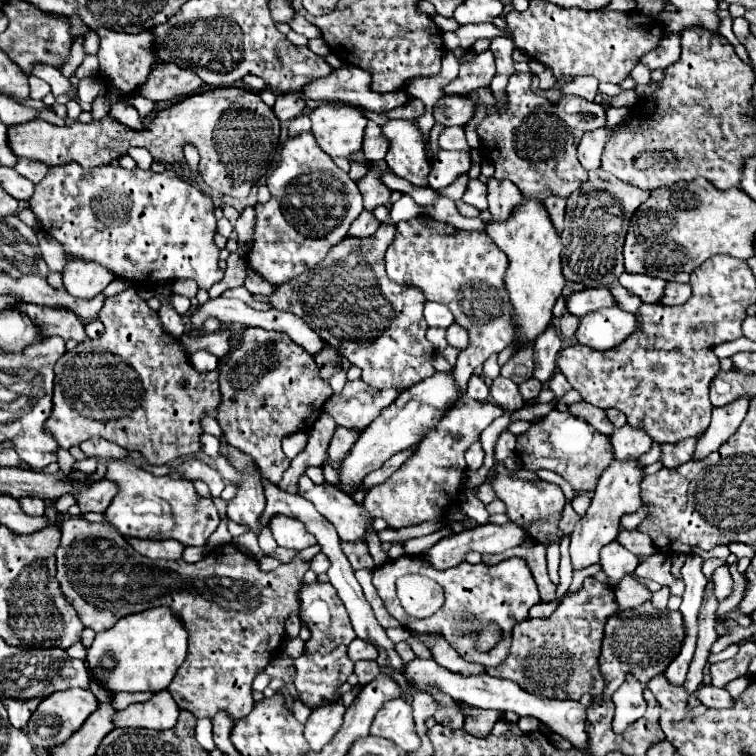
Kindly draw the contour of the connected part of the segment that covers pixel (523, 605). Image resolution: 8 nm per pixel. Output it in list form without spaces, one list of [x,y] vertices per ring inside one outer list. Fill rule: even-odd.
[[[400,556],[396,560],[388,560],[386,564],[382,566],[376,566],[374,568],[374,578],[372,578],[372,584],[376,586],[378,590],[378,596],[382,598],[386,610],[390,612],[390,616],[394,616],[402,628],[410,630],[410,632],[416,632],[416,634],[440,634],[444,636],[444,640],[468,662],[474,662],[474,664],[482,664],[482,666],[498,666],[502,664],[502,660],[510,654],[510,636],[512,636],[512,628],[514,624],[522,622],[528,618],[528,610],[540,602],[540,596],[538,596],[538,588],[534,584],[534,578],[530,574],[530,568],[526,566],[526,562],[522,558],[508,558],[508,560],[502,560],[500,564],[494,564],[494,566],[486,566],[486,564],[468,564],[468,562],[462,562],[454,568],[446,568],[446,570],[436,570],[436,568],[430,568],[430,564],[422,564],[422,560],[418,560],[418,556]],[[404,574],[422,574],[422,576],[428,576],[432,580],[436,580],[442,588],[444,588],[444,596],[446,596],[446,602],[444,606],[428,616],[428,618],[414,618],[414,616],[408,616],[404,612],[404,608],[400,606],[398,602],[398,596],[396,596],[396,580]],[[466,614],[474,614],[478,618],[478,624],[468,624],[466,620]],[[490,622],[496,622],[502,632],[504,632],[504,638],[502,638],[502,644],[498,644],[492,652],[486,652],[486,654],[478,654],[472,650],[472,644],[468,644],[468,638],[464,638],[460,634],[460,630],[468,630],[468,626],[472,628],[482,628]]]

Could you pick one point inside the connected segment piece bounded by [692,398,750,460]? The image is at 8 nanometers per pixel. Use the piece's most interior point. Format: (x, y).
(725, 421)

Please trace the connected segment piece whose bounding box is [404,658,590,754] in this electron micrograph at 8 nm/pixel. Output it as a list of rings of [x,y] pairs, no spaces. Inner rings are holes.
[[[416,658],[414,662],[406,664],[404,670],[408,682],[414,684],[416,690],[428,690],[428,688],[438,688],[442,692],[446,692],[448,696],[452,696],[456,702],[466,702],[470,706],[478,706],[484,710],[498,710],[498,712],[506,712],[512,710],[518,716],[534,716],[538,718],[542,724],[550,726],[550,730],[562,738],[566,738],[568,742],[572,742],[572,746],[580,752],[590,754],[588,748],[588,734],[584,730],[586,726],[586,708],[580,702],[574,700],[558,700],[558,698],[546,698],[546,696],[536,696],[526,692],[524,688],[518,688],[518,684],[514,684],[512,680],[502,680],[502,678],[494,678],[488,674],[480,674],[480,676],[460,676],[454,674],[442,666],[438,666],[434,660],[420,660]]]

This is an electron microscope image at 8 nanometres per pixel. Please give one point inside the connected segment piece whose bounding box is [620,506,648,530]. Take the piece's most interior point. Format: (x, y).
(629, 522)

